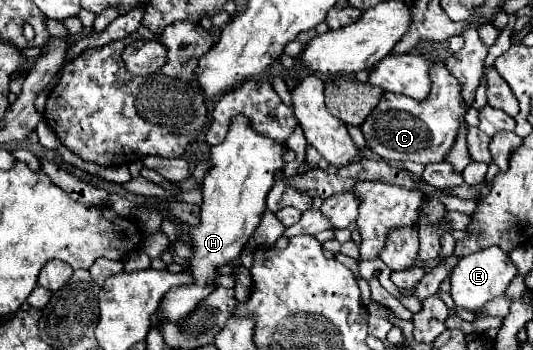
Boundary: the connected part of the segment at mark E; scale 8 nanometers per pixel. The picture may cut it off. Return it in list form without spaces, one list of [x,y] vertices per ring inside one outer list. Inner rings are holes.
[[[489,247],[483,251],[471,253],[467,257],[461,257],[451,273],[451,297],[455,305],[467,309],[469,313],[477,313],[483,305],[487,305],[487,301],[495,299],[497,295],[503,295],[515,275],[517,275],[515,265],[511,263],[509,255],[499,247]]]

